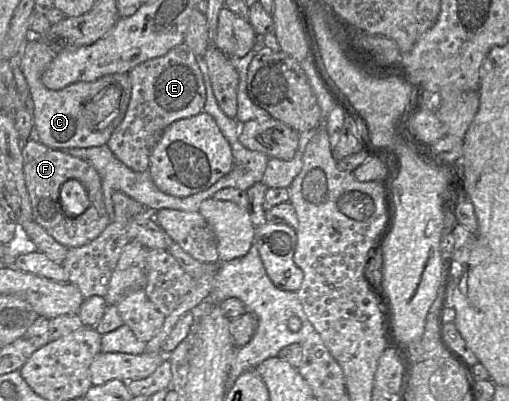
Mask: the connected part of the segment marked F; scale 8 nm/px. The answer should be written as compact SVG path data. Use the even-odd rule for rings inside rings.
M36 138L23 142L21 150L24 179L33 219L67 248L80 247L96 239L111 222L104 203L102 181L97 170L89 162L72 156L67 151L47 147ZM69 179L76 179L83 184L90 201L87 210L76 217L67 215L60 202L60 188Z

